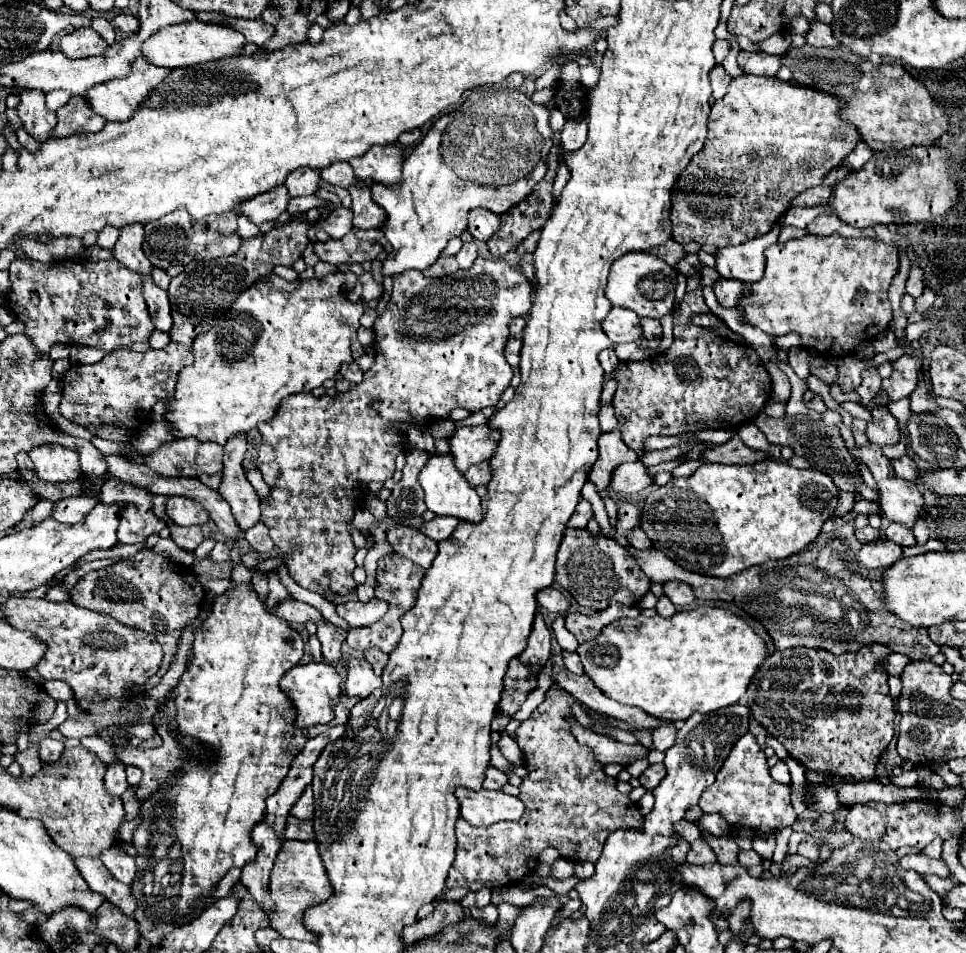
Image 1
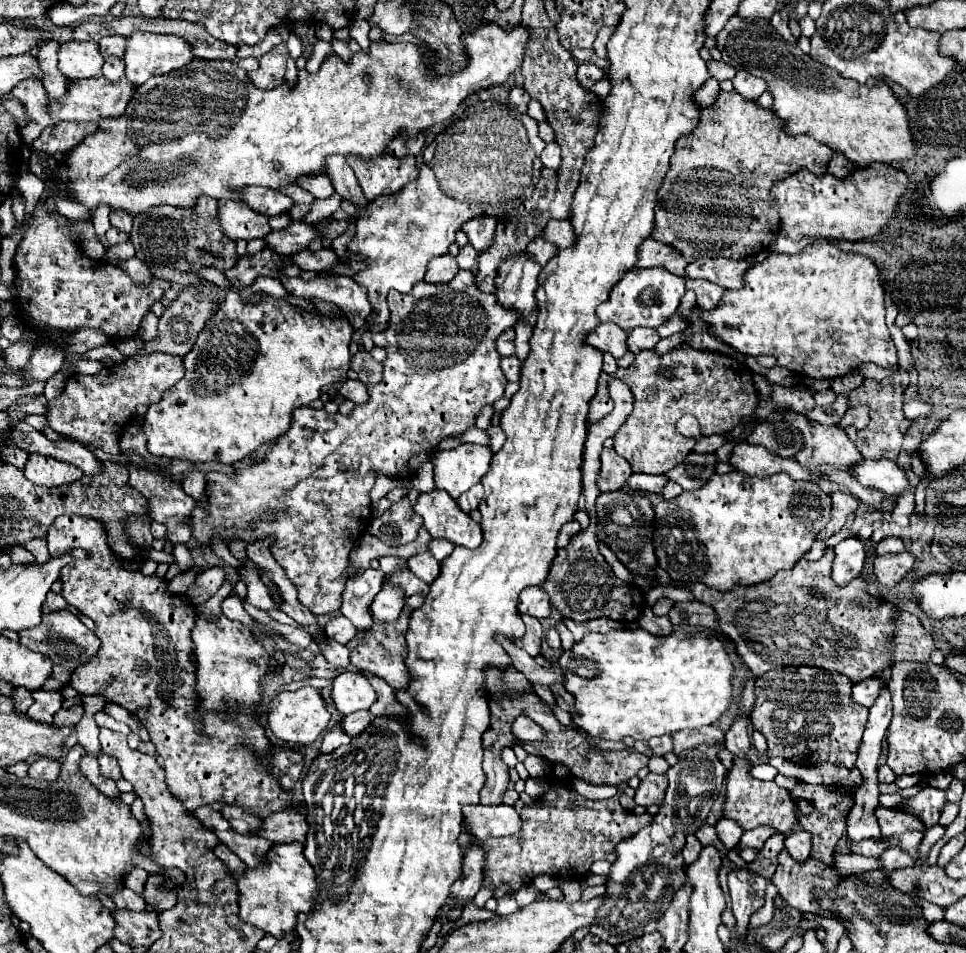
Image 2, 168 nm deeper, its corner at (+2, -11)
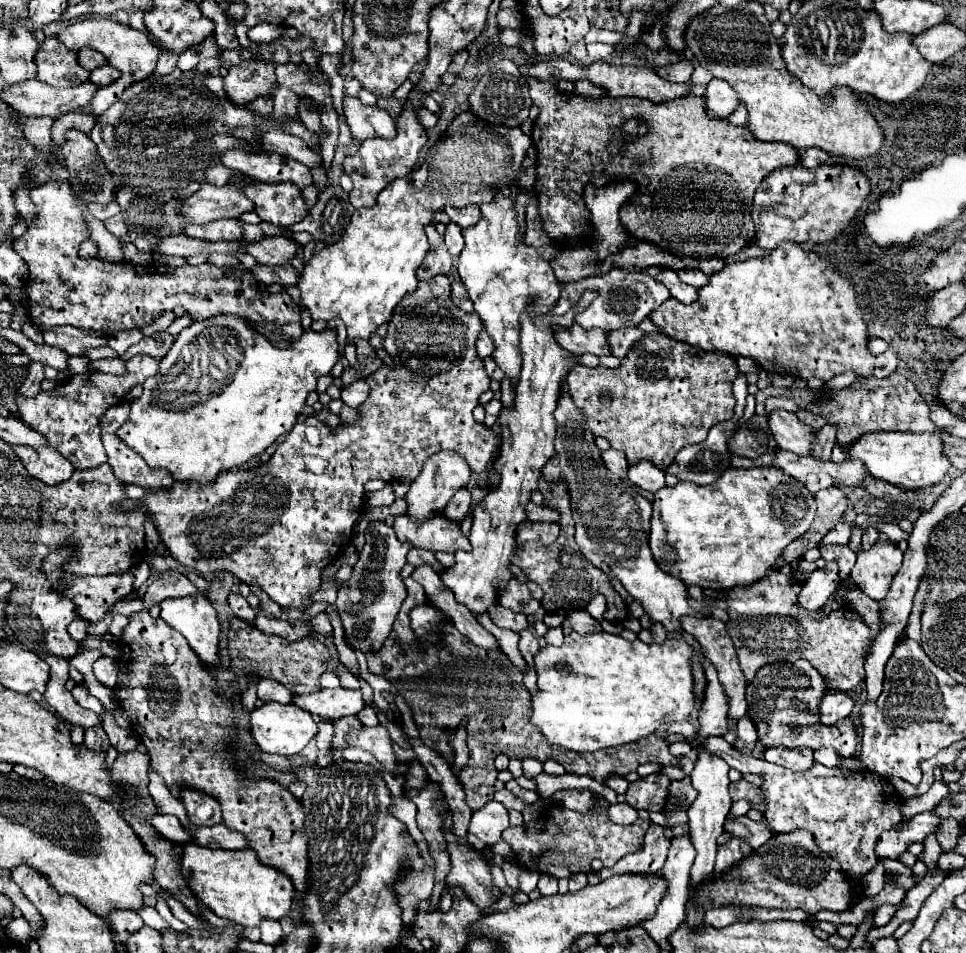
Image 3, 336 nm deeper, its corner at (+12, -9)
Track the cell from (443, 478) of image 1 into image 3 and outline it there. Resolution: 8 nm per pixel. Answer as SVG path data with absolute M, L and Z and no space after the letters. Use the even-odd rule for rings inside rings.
M402 514L394 520L394 532L400 542L408 542L414 548L430 550L430 552L458 552L470 550L470 540L462 536L460 524L444 520L442 514L426 522L416 522L410 516Z

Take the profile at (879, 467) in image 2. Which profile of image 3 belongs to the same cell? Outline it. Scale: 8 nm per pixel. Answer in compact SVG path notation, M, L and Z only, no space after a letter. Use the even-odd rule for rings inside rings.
M780 450L774 466L782 468L796 480L800 480L812 494L822 488L854 488L866 476L860 468L860 460L846 460L844 464L820 462L812 456L798 456L794 452Z

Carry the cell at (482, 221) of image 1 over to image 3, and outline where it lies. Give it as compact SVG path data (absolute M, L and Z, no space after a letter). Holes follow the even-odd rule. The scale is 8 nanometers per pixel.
M468 204L464 208L456 208L456 206L446 206L444 212L450 216L452 222L460 224L462 228L464 226L470 226L470 224L476 224L476 220L480 218L480 208L476 204Z

